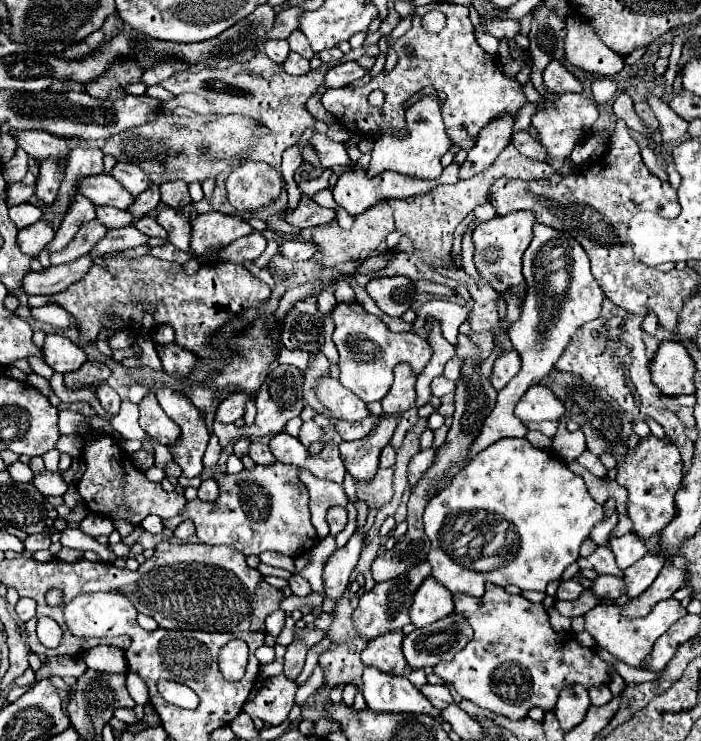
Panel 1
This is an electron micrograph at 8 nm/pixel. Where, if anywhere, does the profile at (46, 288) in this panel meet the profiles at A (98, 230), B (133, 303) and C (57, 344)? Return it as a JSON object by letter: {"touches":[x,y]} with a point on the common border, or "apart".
{"A":{"touches":[71,261]},"B":{"touches":[74,282]},"C":"apart"}

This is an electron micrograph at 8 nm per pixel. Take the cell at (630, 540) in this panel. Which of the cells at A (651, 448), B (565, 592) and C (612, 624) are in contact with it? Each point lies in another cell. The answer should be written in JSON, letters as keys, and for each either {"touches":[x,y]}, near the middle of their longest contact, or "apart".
{"A":{"touches":[638,536]},"B":"apart","C":"apart"}

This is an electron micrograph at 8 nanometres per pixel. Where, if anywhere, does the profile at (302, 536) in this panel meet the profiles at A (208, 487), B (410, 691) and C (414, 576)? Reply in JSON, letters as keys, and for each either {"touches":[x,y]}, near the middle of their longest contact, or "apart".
{"A":{"touches":[216,498]},"B":"apart","C":"apart"}

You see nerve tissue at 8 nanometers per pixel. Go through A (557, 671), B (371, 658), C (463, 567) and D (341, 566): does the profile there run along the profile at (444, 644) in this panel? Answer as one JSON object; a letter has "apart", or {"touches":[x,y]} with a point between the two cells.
{"A":{"touches":[466,644]},"B":{"touches":[403,654]},"C":"apart","D":"apart"}

